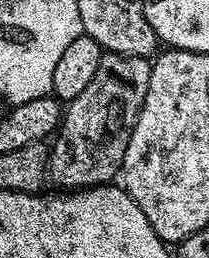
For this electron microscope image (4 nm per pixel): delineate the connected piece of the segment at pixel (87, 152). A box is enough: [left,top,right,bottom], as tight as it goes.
[47,51,152,189]

